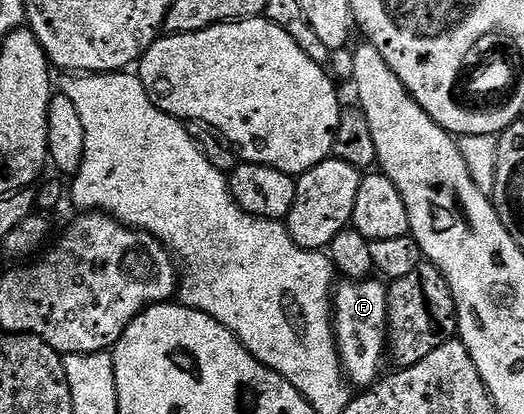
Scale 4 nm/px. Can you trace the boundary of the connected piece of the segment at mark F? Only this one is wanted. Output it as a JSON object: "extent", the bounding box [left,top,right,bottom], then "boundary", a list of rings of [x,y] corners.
{"extent":[332,277,388,388],"boundary":[[[375,277],[365,278],[363,280],[341,281],[339,285],[335,287],[332,300],[332,328],[336,331],[336,351],[340,353],[340,366],[344,369],[345,379],[347,379],[353,387],[360,386],[356,388],[367,388],[371,386],[373,382],[381,377],[382,371],[380,371],[380,365],[383,364],[384,358],[386,362],[386,355],[388,354],[388,286]]]}

